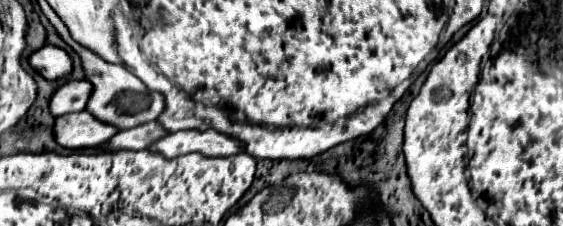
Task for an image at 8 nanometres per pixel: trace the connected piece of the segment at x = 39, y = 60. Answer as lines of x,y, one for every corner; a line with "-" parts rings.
44,45
30,55
30,65
48,81
68,77
72,73
72,57
54,45

